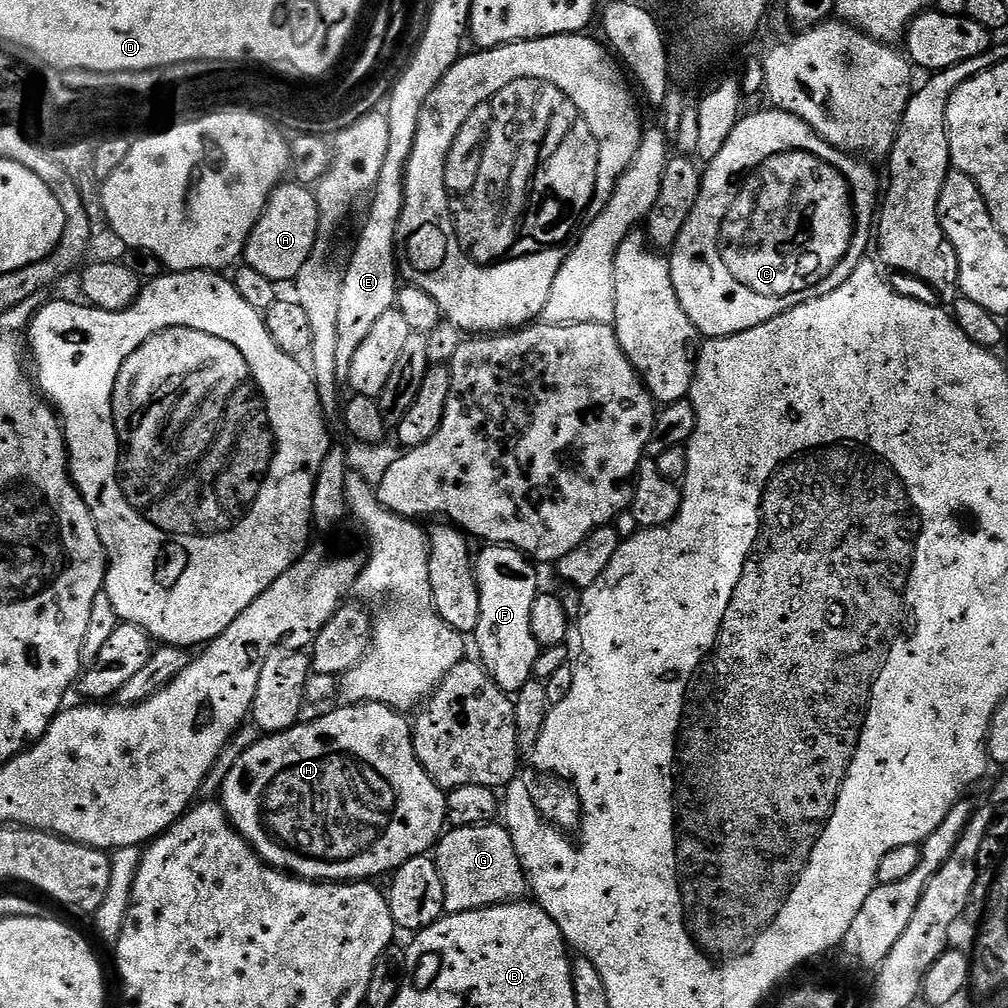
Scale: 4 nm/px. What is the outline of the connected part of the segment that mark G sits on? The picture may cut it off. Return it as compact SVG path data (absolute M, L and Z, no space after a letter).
M503 823L445 831L434 849L434 859L444 887L445 913L473 912L495 904L510 904L529 891L528 877Z

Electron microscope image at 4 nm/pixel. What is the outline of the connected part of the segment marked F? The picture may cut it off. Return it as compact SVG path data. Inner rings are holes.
M484 546L481 552L474 560L474 567L476 569L476 585L480 591L480 613L478 614L478 626L474 633L474 639L476 639L476 652L479 663L483 664L484 669L488 671L488 677L496 683L496 685L502 689L503 692L509 694L515 694L522 690L522 686L526 686L528 680L533 679L534 662L537 662L538 656L542 651L539 642L534 638L534 630L530 630L530 606L534 606L534 598L538 595L538 587L536 588L536 572L534 569L533 561L529 560L523 552L520 552L516 548L510 548L507 546Z

